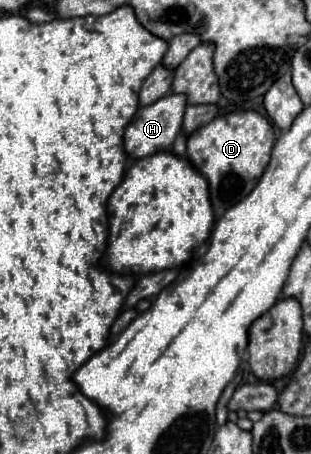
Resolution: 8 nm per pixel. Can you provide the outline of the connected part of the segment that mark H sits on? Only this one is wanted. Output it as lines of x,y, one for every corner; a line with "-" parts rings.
167,93
165,97
157,99
151,105
139,107
135,117
125,129
125,151
131,157
147,157
155,151
171,149
177,133
181,131
183,125
183,115
185,115
185,105
187,105
187,95
183,93

